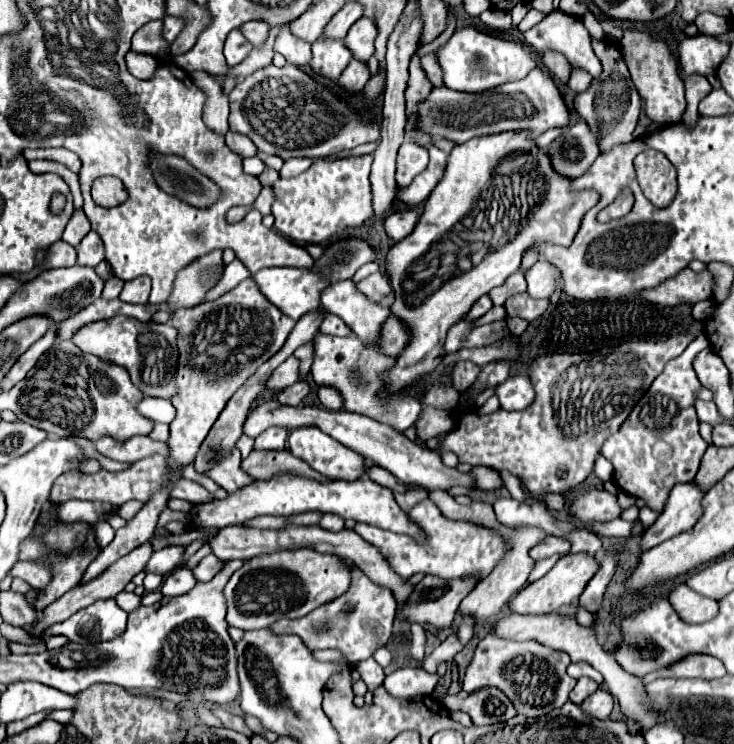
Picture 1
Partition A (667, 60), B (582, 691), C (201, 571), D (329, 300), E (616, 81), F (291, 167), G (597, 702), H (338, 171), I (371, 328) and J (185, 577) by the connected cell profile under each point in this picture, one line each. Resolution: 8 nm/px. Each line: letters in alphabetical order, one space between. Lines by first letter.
A
B
C
D I
E
F
G
H
J

